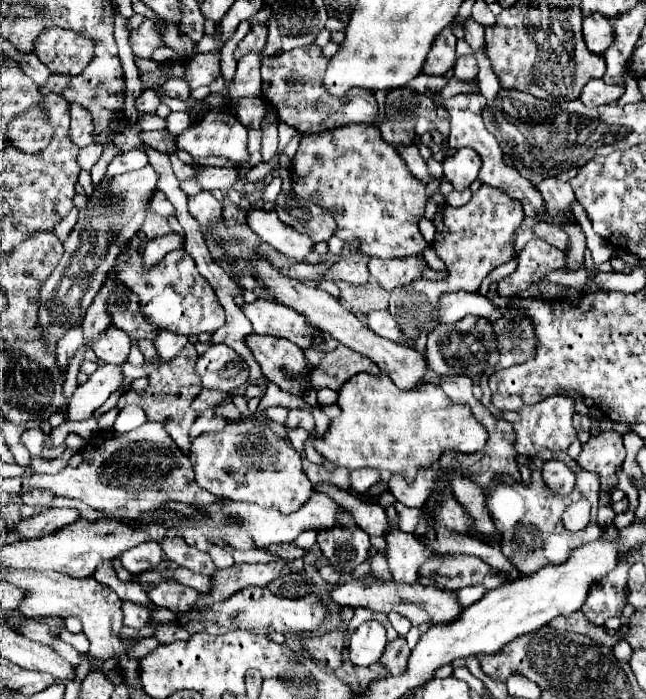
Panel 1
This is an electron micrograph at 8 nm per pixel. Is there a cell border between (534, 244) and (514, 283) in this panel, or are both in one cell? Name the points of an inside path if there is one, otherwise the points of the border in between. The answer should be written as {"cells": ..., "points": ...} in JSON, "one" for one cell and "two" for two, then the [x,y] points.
{"cells":"one","points":[[522,265]]}

